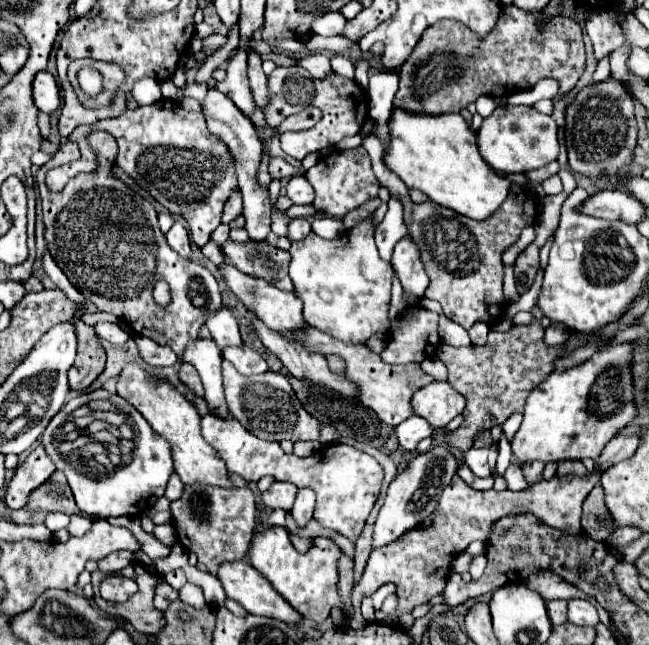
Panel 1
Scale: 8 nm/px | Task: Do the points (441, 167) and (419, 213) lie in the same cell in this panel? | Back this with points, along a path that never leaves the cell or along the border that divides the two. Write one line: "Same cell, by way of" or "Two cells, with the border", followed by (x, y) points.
Two cells, with the border (429, 199), (444, 208), (450, 208), (450, 210), (476, 221)

